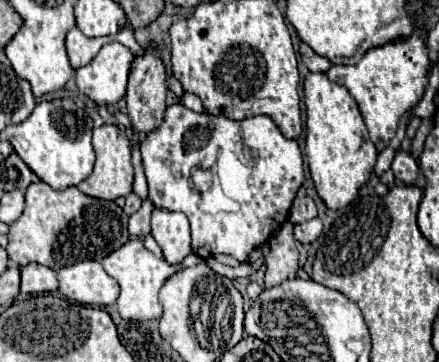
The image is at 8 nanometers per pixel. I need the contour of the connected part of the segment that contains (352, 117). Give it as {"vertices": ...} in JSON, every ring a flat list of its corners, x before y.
{"vertices":[[322,72,308,74,304,80,306,94,306,156,318,196,330,210,346,208,358,190,368,184,376,164,378,150,368,138,358,104,346,88,328,80]]}

